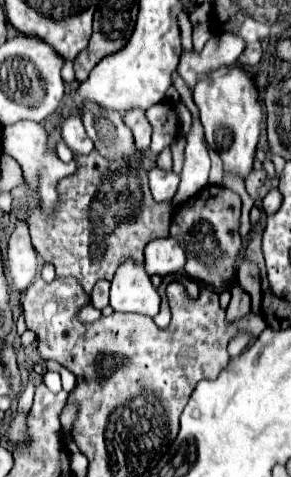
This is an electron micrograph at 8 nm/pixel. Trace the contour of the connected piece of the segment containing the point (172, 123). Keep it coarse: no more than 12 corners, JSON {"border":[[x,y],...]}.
{"border":[[168,99],[150,107],[150,149],[158,155],[178,137],[178,117]]}

